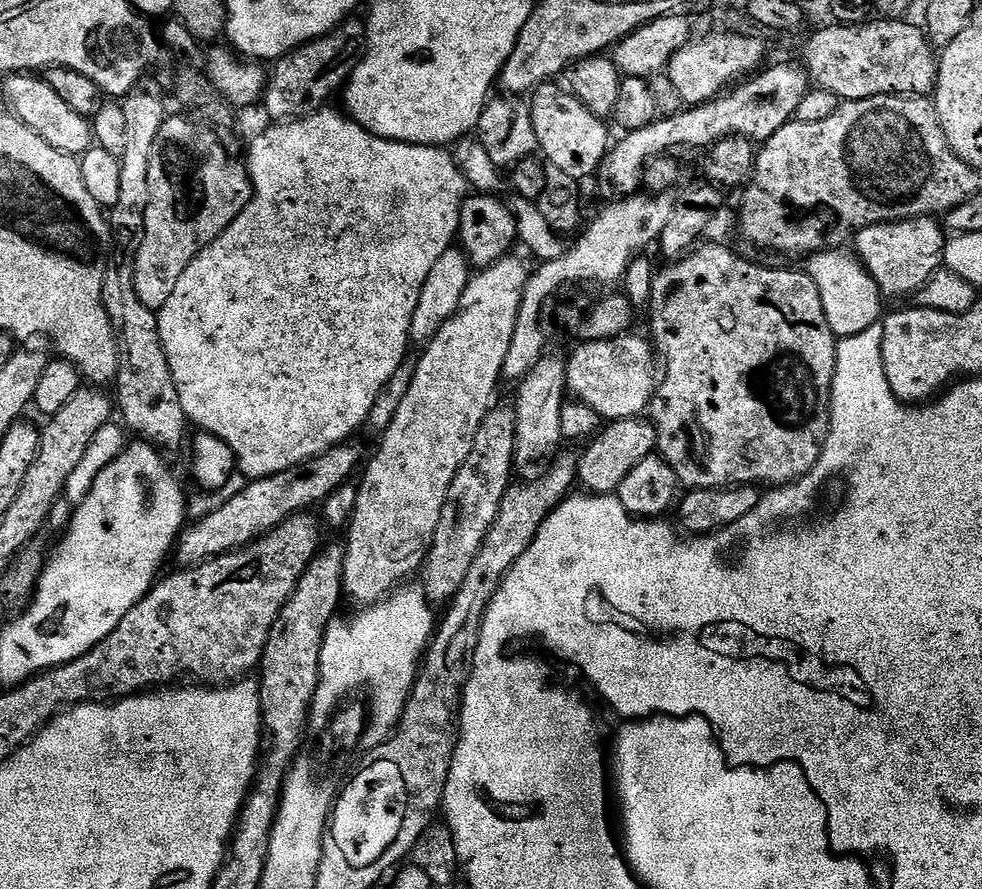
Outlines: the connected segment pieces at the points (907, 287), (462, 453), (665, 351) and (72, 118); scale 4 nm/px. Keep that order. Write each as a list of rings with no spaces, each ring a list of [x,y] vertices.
[[[919,216],[913,220],[899,220],[896,224],[871,224],[863,228],[854,237],[854,252],[883,295],[890,298],[919,293],[941,271],[945,243],[945,225],[931,216]]]
[[[513,258],[499,260],[489,268],[477,271],[462,294],[462,302],[455,314],[438,330],[434,339],[423,349],[424,357],[415,361],[414,382],[410,394],[402,401],[394,422],[384,433],[380,449],[367,461],[363,469],[364,481],[359,481],[356,509],[347,525],[348,540],[344,549],[344,594],[356,606],[371,606],[388,599],[407,576],[421,571],[432,546],[432,539],[442,518],[446,494],[482,426],[484,417],[493,407],[492,395],[502,384],[506,354],[514,338],[514,326],[522,306],[524,288],[528,285],[529,269],[524,269]]]
[[[706,244],[655,273],[655,291],[652,293],[650,305],[650,340],[657,357],[662,361],[662,375],[650,405],[650,420],[657,432],[656,447],[659,455],[663,456],[665,462],[674,470],[677,481],[683,487],[685,484],[685,489],[688,490],[793,484],[815,466],[820,451],[824,449],[828,423],[832,417],[832,383],[836,373],[838,339],[827,325],[819,290],[804,270],[791,272],[788,268],[759,268],[758,265],[735,256],[730,249],[723,248],[720,244]]]
[[[12,74],[5,80],[8,81],[4,84],[3,99],[12,109],[12,113],[26,126],[30,126],[34,134],[38,134],[38,138],[50,142],[54,150],[77,158],[83,157],[84,153],[93,147],[94,133],[89,117],[70,110],[70,106],[66,106],[66,102],[62,102],[58,94],[54,94],[45,79],[32,74]]]

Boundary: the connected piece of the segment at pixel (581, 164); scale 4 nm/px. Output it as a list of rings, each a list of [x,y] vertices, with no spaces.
[[[556,82],[542,84],[531,93],[530,107],[536,143],[542,156],[544,152],[543,159],[575,180],[584,182],[587,176],[595,177],[610,147],[608,128],[604,125],[607,123],[601,117],[590,114],[578,98],[566,94]]]

